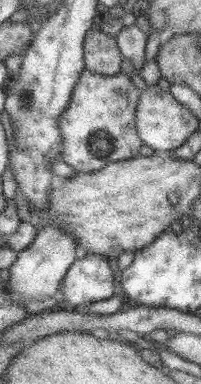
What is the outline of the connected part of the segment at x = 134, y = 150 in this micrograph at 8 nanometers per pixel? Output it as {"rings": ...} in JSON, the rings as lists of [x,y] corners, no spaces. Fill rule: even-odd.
{"rings":[[[84,69],[71,91],[65,111],[57,119],[57,128],[62,136],[62,151],[57,159],[78,172],[89,172],[101,169],[109,162],[140,155],[142,144],[135,129],[139,94],[126,70],[107,76]]]}

